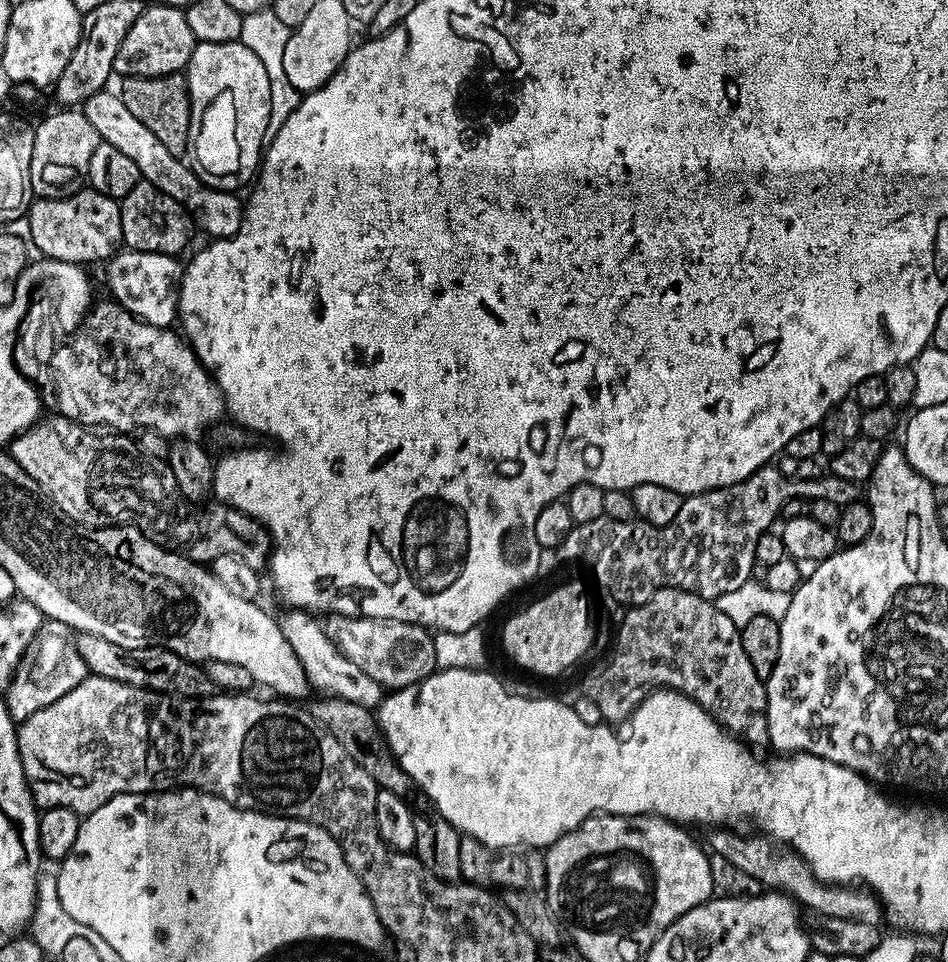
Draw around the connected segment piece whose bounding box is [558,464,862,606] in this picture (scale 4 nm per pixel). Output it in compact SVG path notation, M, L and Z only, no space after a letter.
M764 465L754 472L749 478L743 479L740 483L735 483L734 486L724 488L715 488L710 492L699 492L693 496L689 496L682 502L682 510L678 510L678 518L674 518L674 522L670 522L665 528L659 528L653 524L646 524L643 522L618 522L611 520L609 516L599 516L594 522L586 522L585 524L577 524L571 530L570 534L566 534L566 538L559 546L558 555L564 560L581 560L586 567L592 568L592 572L596 575L596 580L623 606L635 606L637 604L644 604L653 596L658 590L663 588L681 588L687 592L693 592L699 596L705 596L708 600L715 601L716 598L721 597L722 594L727 594L729 591L738 590L738 587L745 584L746 581L753 577L753 570L756 570L756 552L758 540L762 534L769 531L774 525L773 522L783 513L785 503L793 500L796 496L803 496L817 500L818 498L826 498L830 502L839 504L841 506L846 504L857 503L862 496L862 488L855 480L847 480L846 478L838 478L831 474L822 474L818 478L806 478L805 480L792 480L782 474L777 465Z

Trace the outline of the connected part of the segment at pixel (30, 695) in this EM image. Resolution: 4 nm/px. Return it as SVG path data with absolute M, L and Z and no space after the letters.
M45 619L21 658L2 699L13 720L19 722L30 718L30 714L38 714L38 710L50 706L50 702L58 702L62 694L70 694L70 690L74 690L74 686L81 684L88 675L88 667L82 660L82 654L78 654L72 629L66 626L66 622Z

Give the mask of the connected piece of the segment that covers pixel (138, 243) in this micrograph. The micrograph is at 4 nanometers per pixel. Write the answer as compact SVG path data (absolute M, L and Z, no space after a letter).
M141 182L126 194L120 201L120 213L122 214L122 238L123 247L133 252L153 252L154 254L166 254L176 256L188 244L188 239L194 233L192 217L188 215L170 194L162 194L158 186L147 182Z

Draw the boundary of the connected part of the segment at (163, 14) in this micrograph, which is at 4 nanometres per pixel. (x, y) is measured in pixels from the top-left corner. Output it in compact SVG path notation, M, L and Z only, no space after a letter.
M160 2L145 7L144 13L130 26L130 34L122 38L122 46L118 46L118 58L114 58L114 72L117 77L169 76L175 72L183 73L190 62L190 54L194 54L197 46L194 30L190 30L190 22L186 22L184 9L172 8L167 2Z

